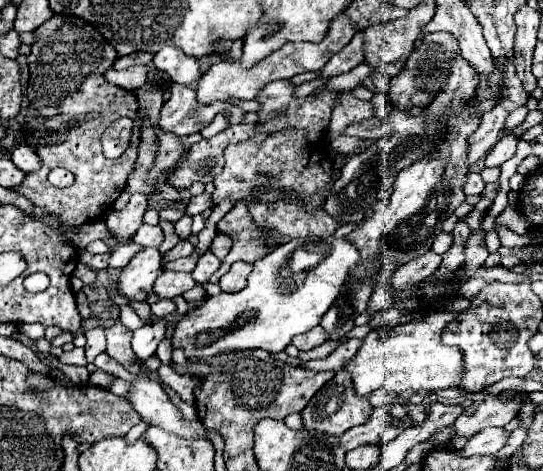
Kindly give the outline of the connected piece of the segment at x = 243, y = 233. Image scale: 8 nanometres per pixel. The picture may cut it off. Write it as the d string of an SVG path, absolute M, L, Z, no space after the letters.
M237 201L237 205L217 223L217 231L233 237L233 249L221 263L219 271L209 279L211 283L217 283L235 261L253 263L275 249L275 245L267 245L264 229L252 221L245 201Z

